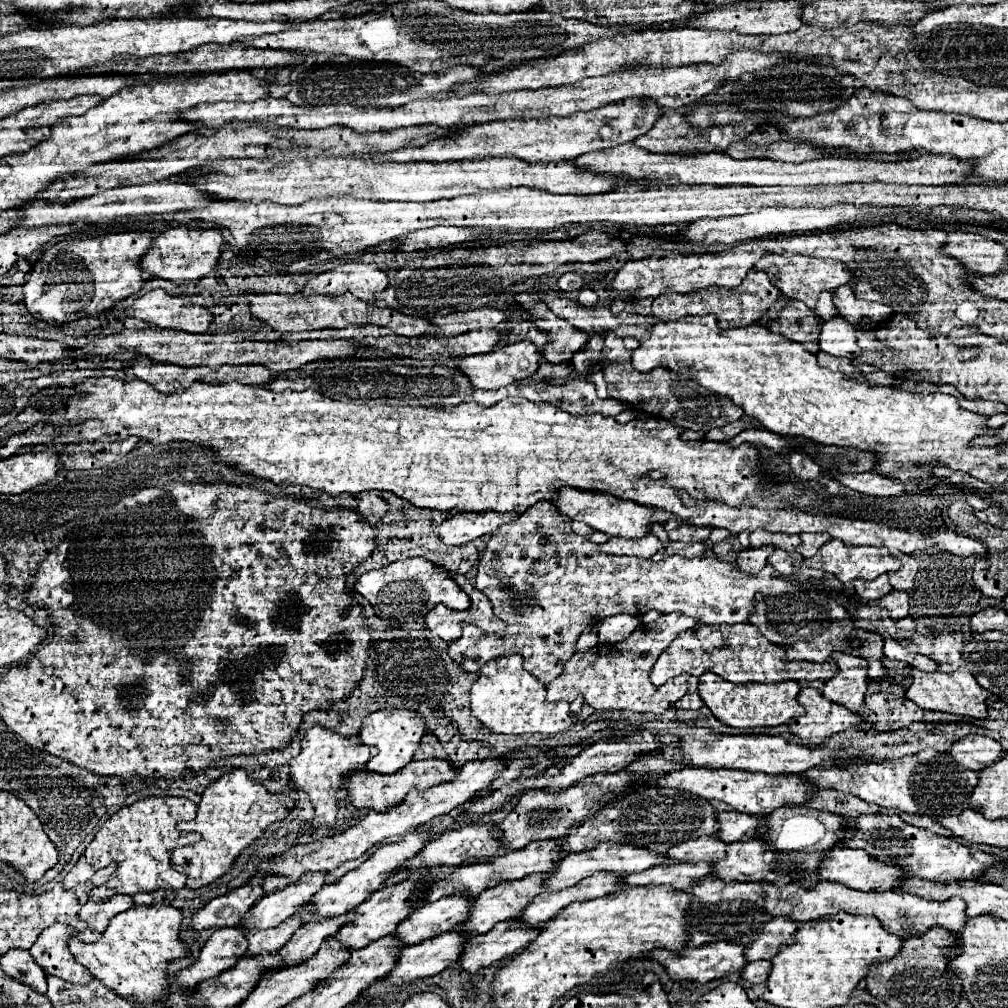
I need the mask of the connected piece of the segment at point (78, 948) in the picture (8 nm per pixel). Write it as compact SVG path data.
M135 904L127 912L111 918L107 930L101 934L101 940L85 944L75 936L69 936L67 944L75 960L107 988L113 988L123 998L131 998L143 1006L149 1006L157 1000L163 1000L169 992L169 984L165 982L167 962L185 956L185 944L179 940L179 924L181 912L173 906Z

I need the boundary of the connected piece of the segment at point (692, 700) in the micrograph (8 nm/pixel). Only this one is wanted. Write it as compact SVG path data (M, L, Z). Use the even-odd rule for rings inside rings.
M689 676L688 688L687 694L673 704L675 708L691 708L691 710L697 710L697 708L703 706L703 702L699 700L699 694L697 694L697 678L695 676Z

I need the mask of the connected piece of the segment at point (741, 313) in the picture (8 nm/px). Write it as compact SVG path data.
M751 270L743 282L737 288L721 288L721 286L709 286L701 288L697 292L689 294L677 294L677 292L667 292L661 294L653 300L653 316L659 320L677 320L683 316L705 316L705 314L715 314L717 322L721 322L721 328L737 328L737 326L747 326L763 318L763 314L775 304L779 296L779 290L771 284L769 272L757 272Z

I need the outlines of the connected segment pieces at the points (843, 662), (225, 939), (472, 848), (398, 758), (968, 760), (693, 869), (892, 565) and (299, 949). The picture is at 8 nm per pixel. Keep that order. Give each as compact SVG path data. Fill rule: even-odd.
M833 652L831 658L837 662L839 672L829 682L825 682L823 696L829 698L831 702L843 704L845 708L849 708L859 716L867 716L869 710L863 702L869 682L867 660L843 652Z
M239 926L215 930L201 948L197 960L189 968L177 972L175 980L181 988L193 988L203 980L215 978L217 974L229 970L243 956L245 948L245 932L241 932Z
M469 824L447 830L439 838L425 844L417 856L407 860L405 870L427 870L435 866L457 866L465 860L487 860L499 850L497 838L487 824Z
M377 710L369 714L359 730L359 742L367 746L375 746L379 752L367 762L369 772L379 772L379 774L393 774L401 770L405 764L411 762L421 736L425 734L425 720L411 710Z
M969 734L951 744L949 756L953 756L953 760L963 768L981 770L987 764L993 764L993 760L999 760L1003 756L1003 748L989 736Z
M665 862L659 866L653 866L641 874L629 874L629 876L621 876L621 884L625 886L643 886L643 884L667 884L675 890L689 890L691 884L703 876L709 874L709 868L713 868L713 864L707 862Z
M829 540L813 558L801 560L801 566L817 566L849 584L855 578L875 580L881 574L899 570L901 562L875 546L845 546L841 540Z
M347 912L345 916L337 916L335 920L323 920L317 924L301 926L285 944L285 948L279 950L279 956L283 958L285 968L301 964L303 960L309 960L319 950L319 946L329 936L333 936L341 926L345 926L349 920L353 920L353 912Z

